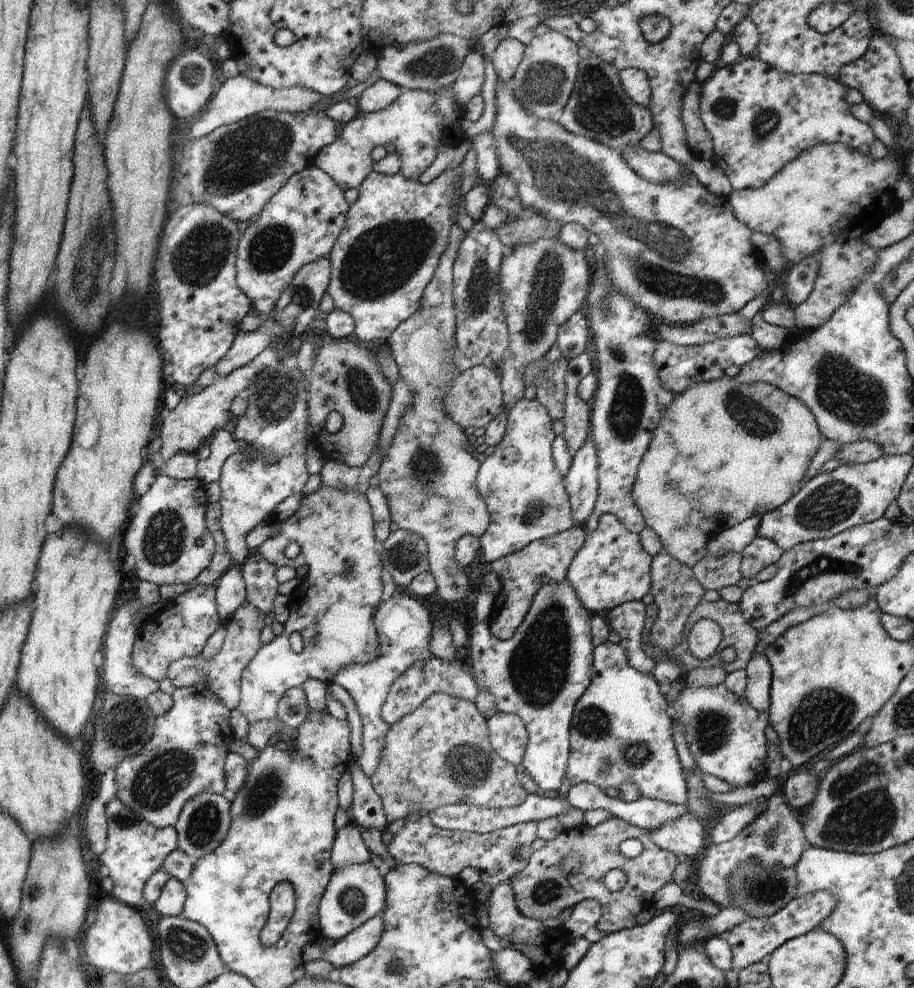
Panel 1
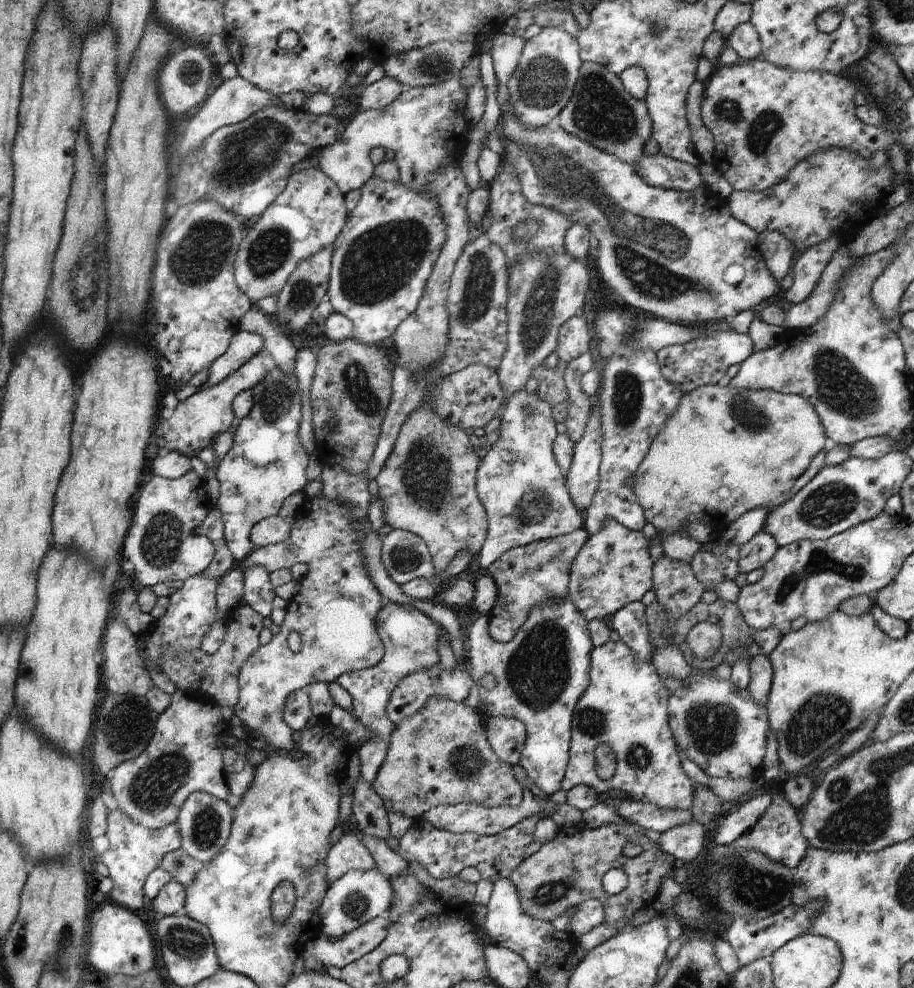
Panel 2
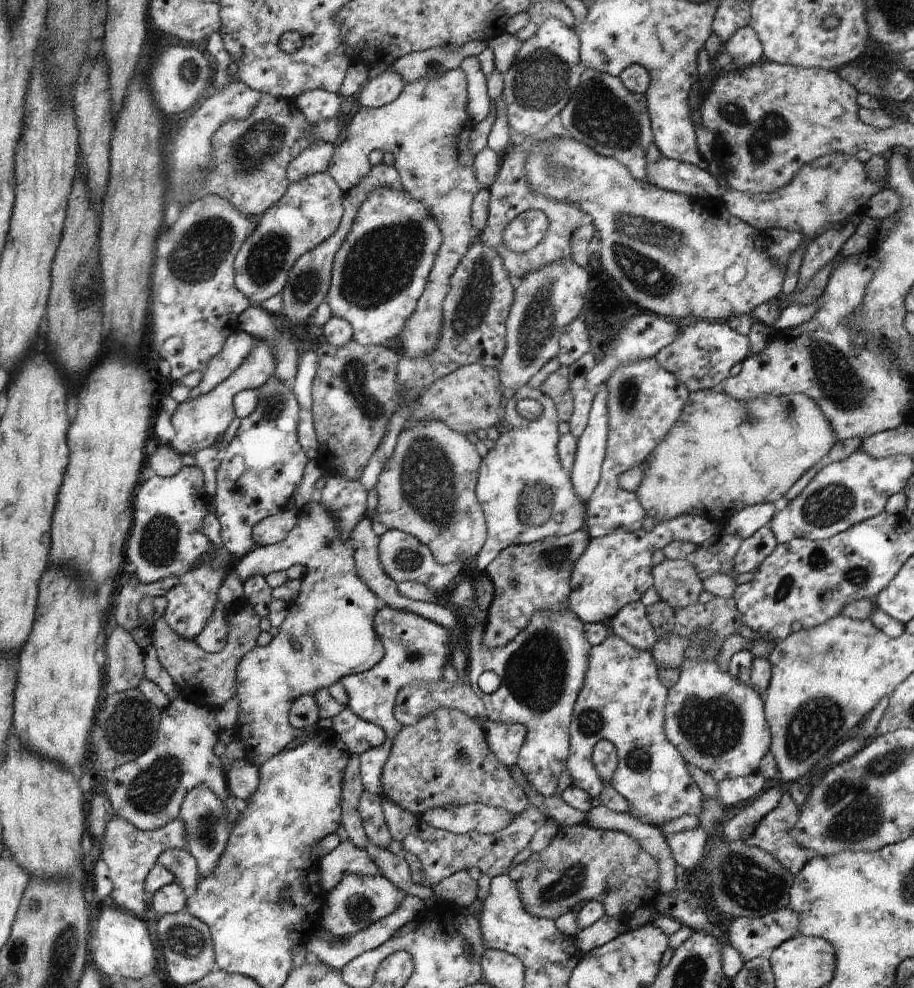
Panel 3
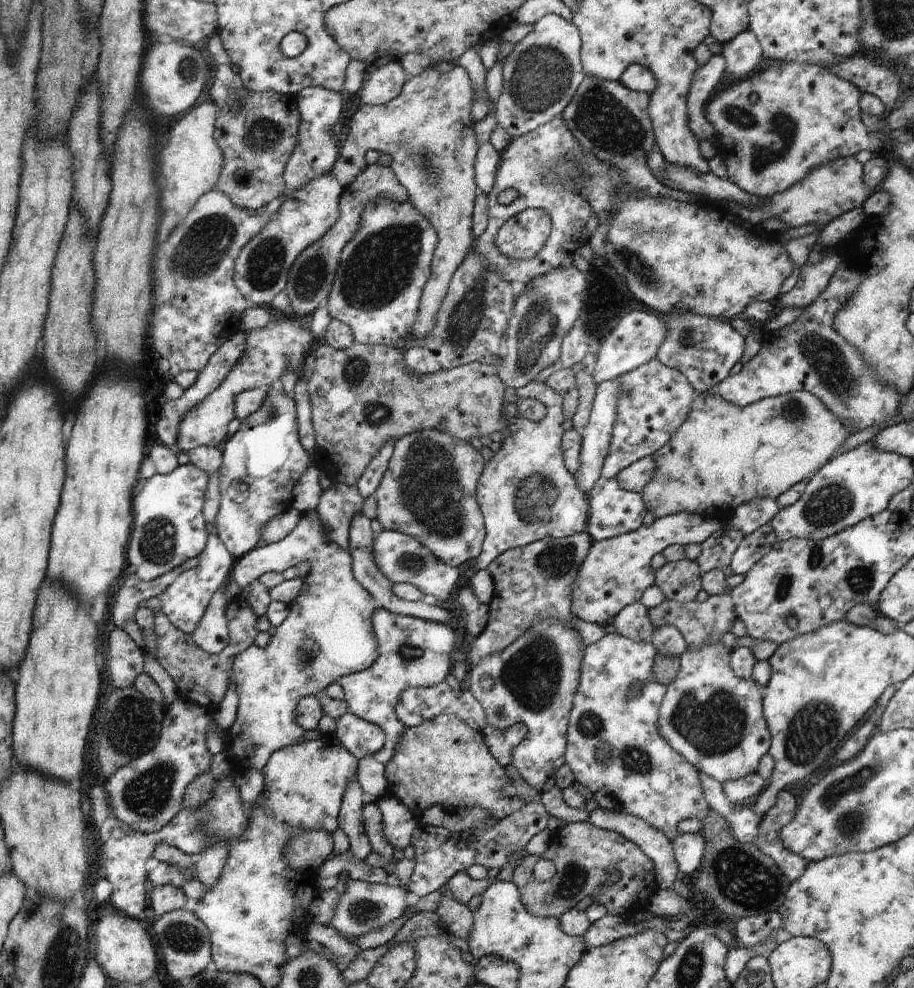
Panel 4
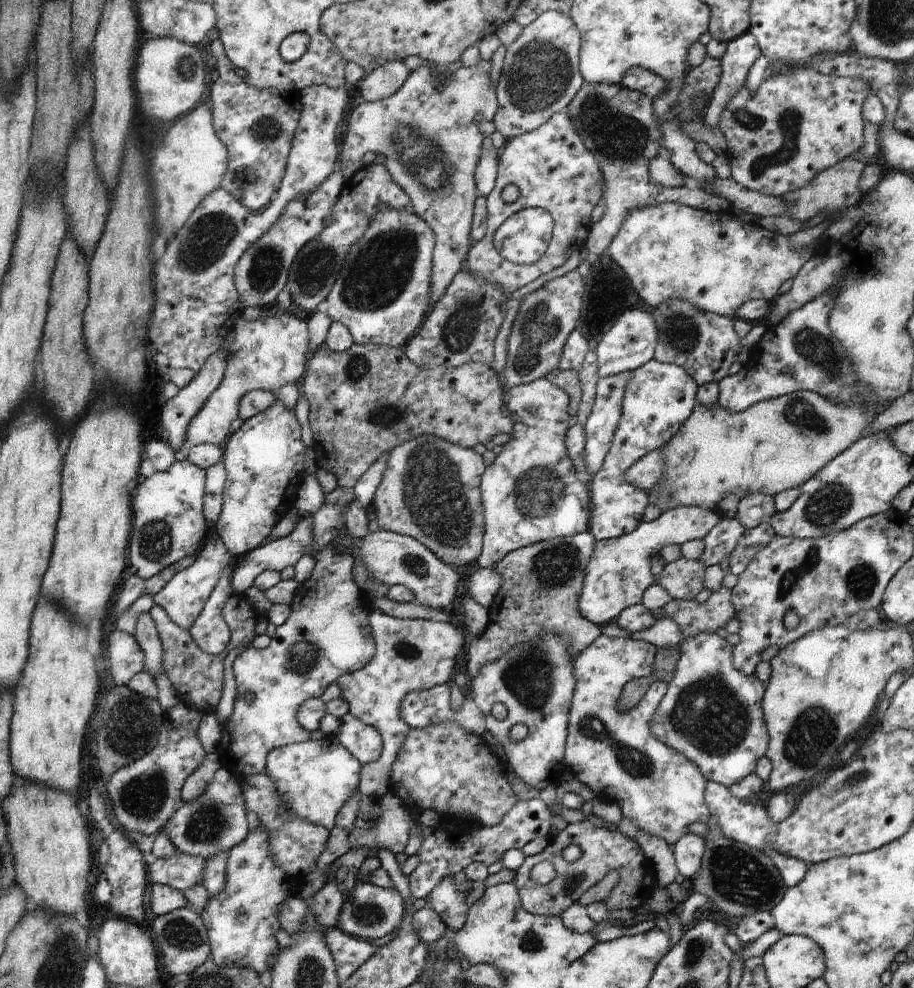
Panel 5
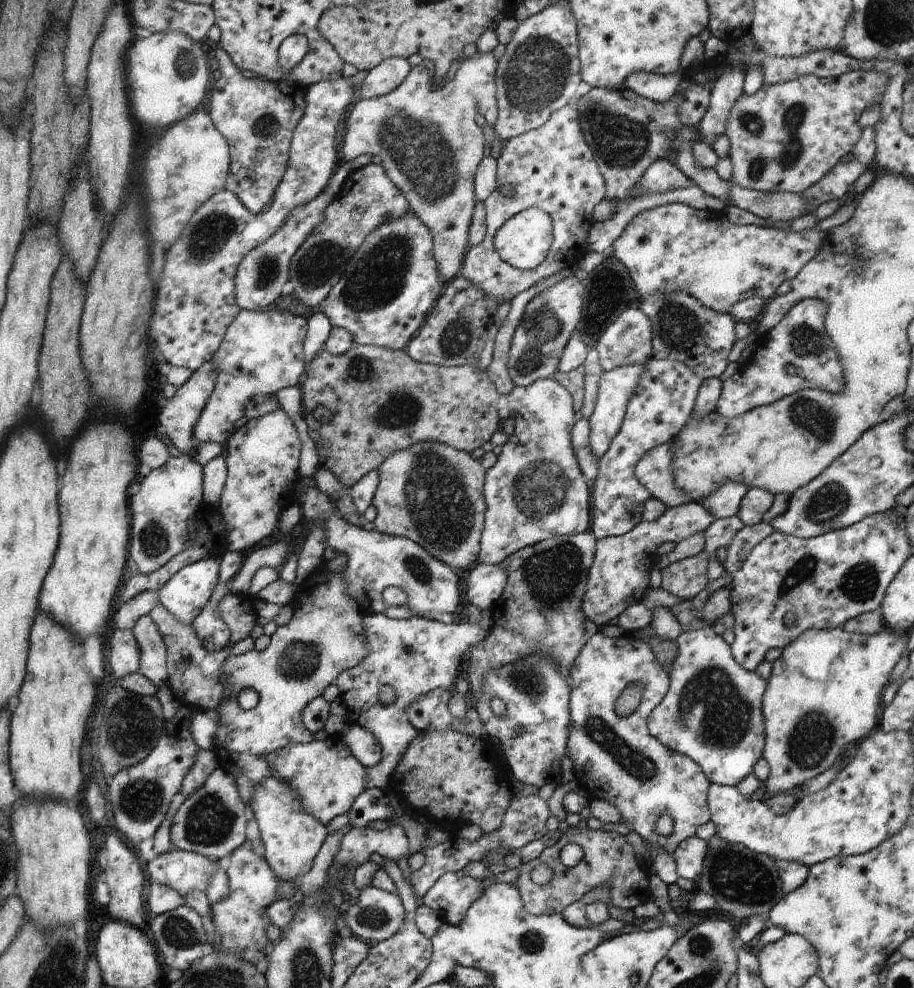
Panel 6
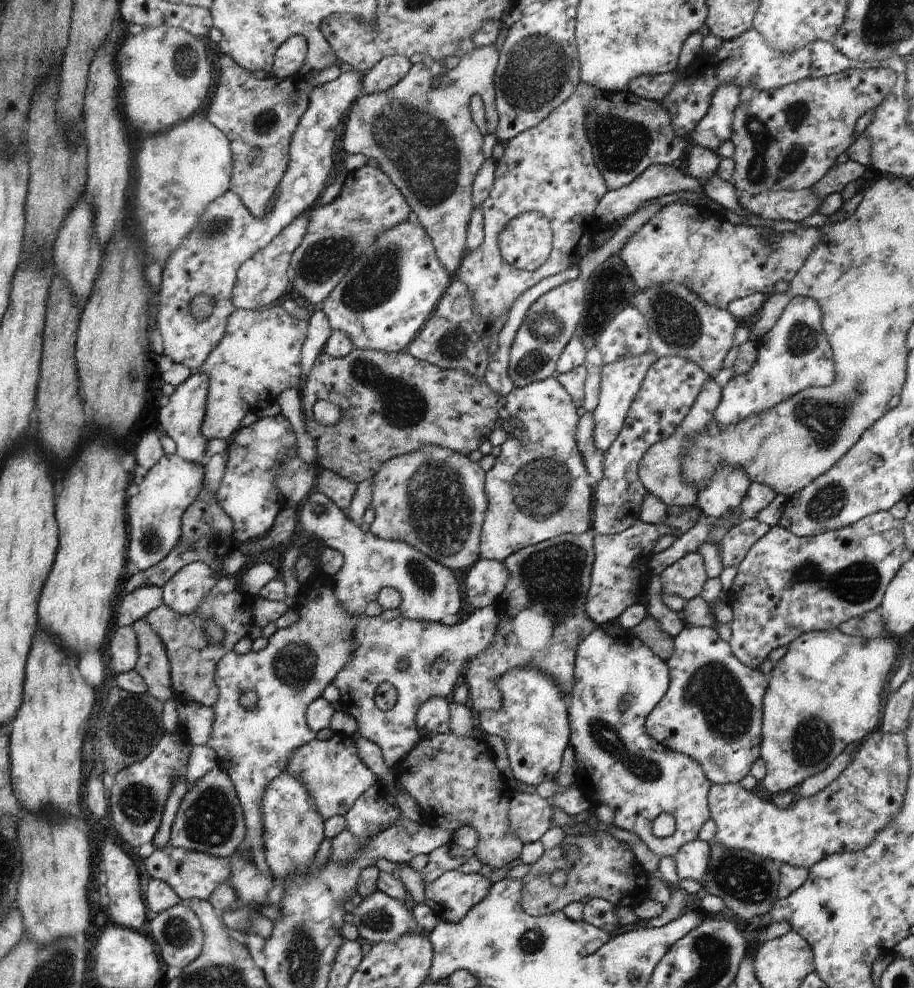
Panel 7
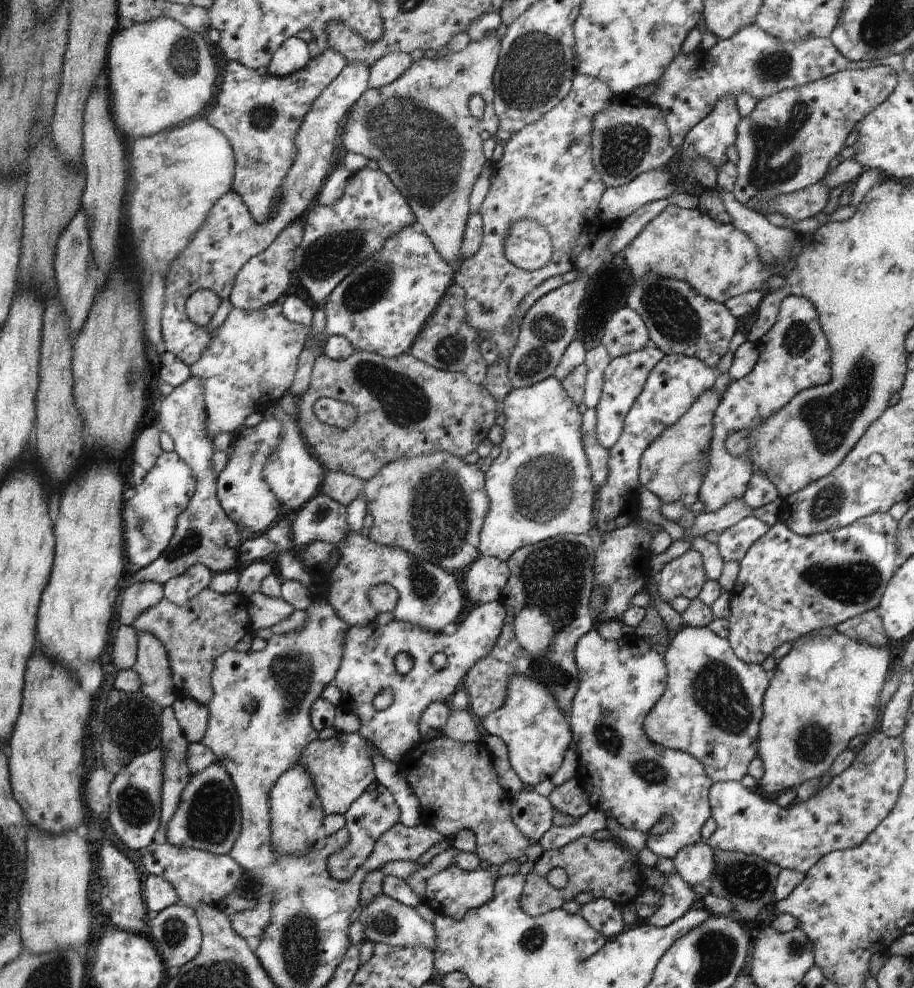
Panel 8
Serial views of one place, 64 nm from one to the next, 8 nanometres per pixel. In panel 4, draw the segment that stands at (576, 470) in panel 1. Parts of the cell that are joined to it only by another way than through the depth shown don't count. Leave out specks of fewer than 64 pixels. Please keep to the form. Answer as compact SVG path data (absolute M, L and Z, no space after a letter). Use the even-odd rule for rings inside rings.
M616 379L597 384L588 424L579 432L581 438L580 468L578 468L575 479L578 488L587 495L594 488L596 480L600 476L604 460L609 454L612 428L614 428L614 422L616 422L616 396L618 396L618 390L620 390L620 384Z

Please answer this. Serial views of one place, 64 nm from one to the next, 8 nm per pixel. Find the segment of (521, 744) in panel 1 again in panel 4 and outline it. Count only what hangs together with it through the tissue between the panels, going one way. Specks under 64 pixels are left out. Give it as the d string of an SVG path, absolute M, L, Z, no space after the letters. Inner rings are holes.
M516 723L506 728L506 732L500 732L486 724L480 732L492 756L495 756L501 765L506 766L512 764L512 750L522 744L527 735L527 727L525 724Z

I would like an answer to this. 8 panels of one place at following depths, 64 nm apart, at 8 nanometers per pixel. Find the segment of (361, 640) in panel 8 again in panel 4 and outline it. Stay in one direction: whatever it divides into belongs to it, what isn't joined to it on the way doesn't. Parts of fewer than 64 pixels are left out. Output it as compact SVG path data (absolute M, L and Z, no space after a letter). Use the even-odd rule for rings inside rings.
M381 607L372 612L372 624L380 650L376 662L362 672L339 678L337 683L342 686L343 700L347 702L349 710L358 718L374 723L384 730L386 742L380 752L360 759L356 770L356 780L365 798L377 800L388 792L388 782L384 776L386 764L392 760L396 744L400 742L400 736L407 727L396 718L395 708L400 694L406 688L422 688L444 682L453 668L454 661L450 660L450 652L454 650L456 639L452 627L446 624L392 614Z

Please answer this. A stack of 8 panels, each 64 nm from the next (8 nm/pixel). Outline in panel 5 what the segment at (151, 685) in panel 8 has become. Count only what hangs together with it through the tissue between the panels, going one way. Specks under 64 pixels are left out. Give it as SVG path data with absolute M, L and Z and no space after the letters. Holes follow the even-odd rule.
M142 612L137 618L136 634L133 636L145 654L144 671L150 676L158 676L162 668L162 643L155 622L149 612Z

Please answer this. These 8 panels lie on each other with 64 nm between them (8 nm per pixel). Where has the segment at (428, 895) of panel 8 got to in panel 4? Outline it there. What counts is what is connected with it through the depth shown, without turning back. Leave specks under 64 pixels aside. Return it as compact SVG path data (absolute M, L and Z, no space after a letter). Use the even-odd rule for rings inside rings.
M441 894L436 914L442 920L444 927L450 934L460 938L468 938L474 926L473 913L468 909L466 904L460 904L448 894Z

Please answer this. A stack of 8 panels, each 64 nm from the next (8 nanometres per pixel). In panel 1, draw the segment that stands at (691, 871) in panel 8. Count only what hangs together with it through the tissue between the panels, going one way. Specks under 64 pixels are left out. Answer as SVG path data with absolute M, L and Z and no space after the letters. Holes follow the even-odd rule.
M687 811L676 820L668 820L664 826L656 830L648 830L649 837L656 846L674 853L676 856L686 856L690 862L700 856L700 852L708 843L709 834L702 827L700 820Z

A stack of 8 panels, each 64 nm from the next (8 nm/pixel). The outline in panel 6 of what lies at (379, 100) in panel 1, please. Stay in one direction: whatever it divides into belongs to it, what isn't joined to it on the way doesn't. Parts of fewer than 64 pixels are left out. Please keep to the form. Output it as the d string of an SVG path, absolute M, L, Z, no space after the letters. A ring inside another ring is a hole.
M392 57L387 58L367 72L360 76L360 94L363 99L380 98L386 96L392 90L396 90L408 74L411 66L408 59Z

